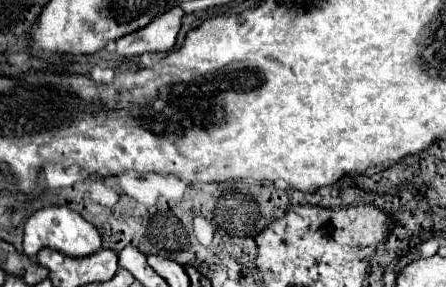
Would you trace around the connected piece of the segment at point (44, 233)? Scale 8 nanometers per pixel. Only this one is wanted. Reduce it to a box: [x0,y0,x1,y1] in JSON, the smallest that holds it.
[23,207,101,257]

